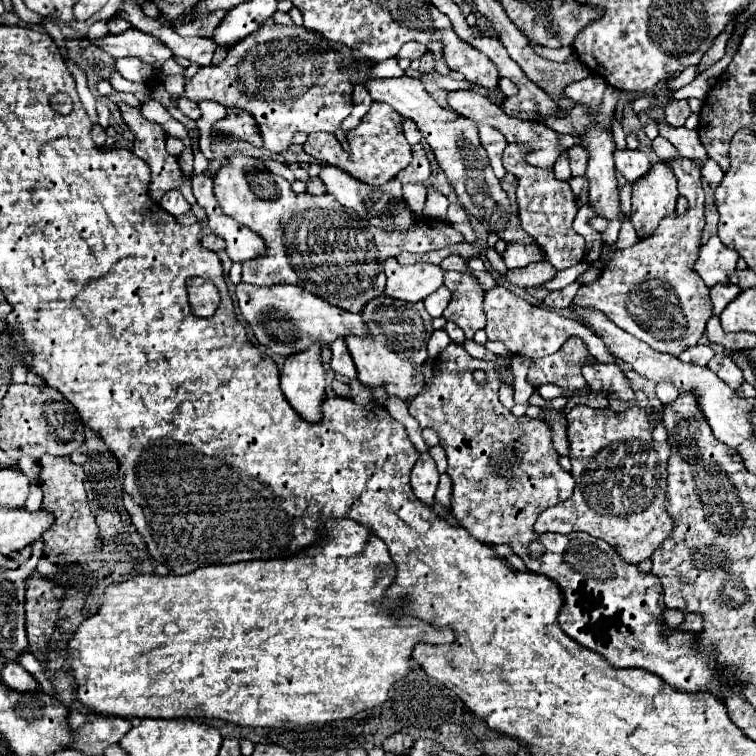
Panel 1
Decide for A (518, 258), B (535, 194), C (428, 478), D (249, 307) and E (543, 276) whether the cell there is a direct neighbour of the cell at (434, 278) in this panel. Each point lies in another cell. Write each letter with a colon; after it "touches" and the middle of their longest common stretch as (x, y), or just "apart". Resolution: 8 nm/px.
A: apart
B: apart
C: apart
D: apart
E: apart

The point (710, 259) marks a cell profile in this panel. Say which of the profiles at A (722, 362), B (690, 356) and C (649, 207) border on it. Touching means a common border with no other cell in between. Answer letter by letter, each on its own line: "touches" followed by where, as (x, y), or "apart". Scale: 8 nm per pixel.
A: apart
B: apart
C: apart

